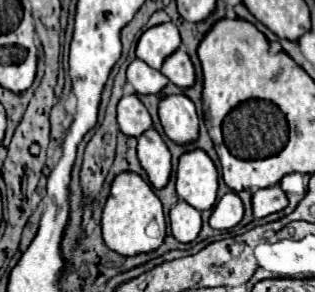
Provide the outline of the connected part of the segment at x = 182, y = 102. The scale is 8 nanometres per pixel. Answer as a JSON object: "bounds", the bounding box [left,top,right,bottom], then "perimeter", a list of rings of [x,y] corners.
{"bounds":[159,94,199,144],"perimeter":[[[169,94],[159,98],[159,118],[165,134],[177,142],[187,144],[197,140],[199,116],[193,102],[185,94]]]}

